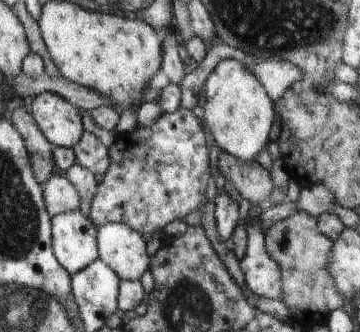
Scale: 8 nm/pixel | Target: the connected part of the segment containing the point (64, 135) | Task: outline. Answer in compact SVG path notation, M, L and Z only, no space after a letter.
M41 93L34 97L31 108L38 129L56 148L73 148L80 141L85 128L82 116L64 97Z

